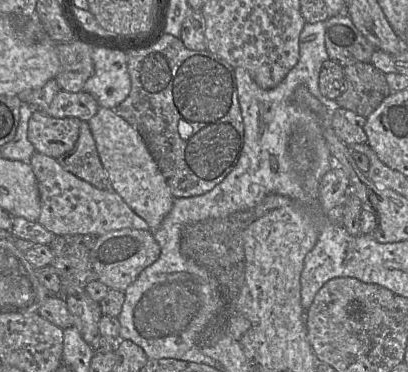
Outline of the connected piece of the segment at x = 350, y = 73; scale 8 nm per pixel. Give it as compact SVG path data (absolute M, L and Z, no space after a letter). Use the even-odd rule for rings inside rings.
M358 62L344 67L346 89L332 106L367 118L391 94L385 74L371 63Z

